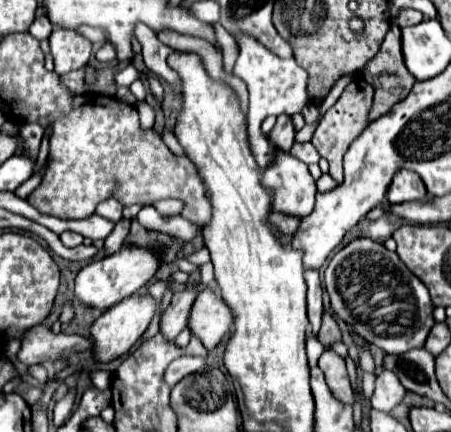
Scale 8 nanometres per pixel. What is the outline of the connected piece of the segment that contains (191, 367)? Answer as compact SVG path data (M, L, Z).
M184 355L184 357L174 359L174 361L168 365L164 379L166 379L166 383L168 383L170 387L174 387L180 379L184 379L184 377L190 375L190 373L198 373L198 371L202 371L204 367L206 367L206 357Z

